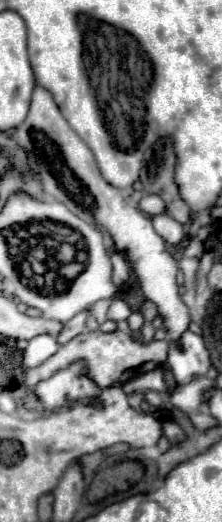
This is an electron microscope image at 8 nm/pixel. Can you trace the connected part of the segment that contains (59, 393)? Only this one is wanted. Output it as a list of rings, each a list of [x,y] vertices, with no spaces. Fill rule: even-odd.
[[[74,362],[70,368],[54,374],[48,380],[42,380],[36,386],[36,394],[46,410],[68,408],[74,400],[80,398],[96,398],[100,388],[86,378],[86,370],[82,362]]]

